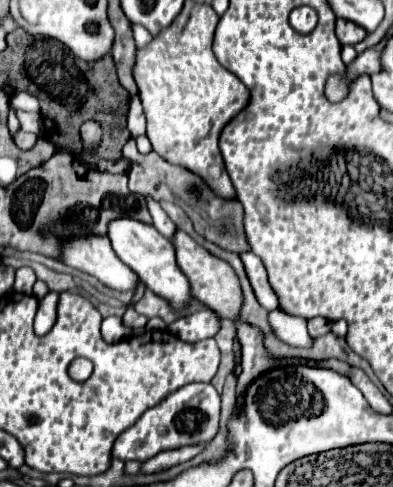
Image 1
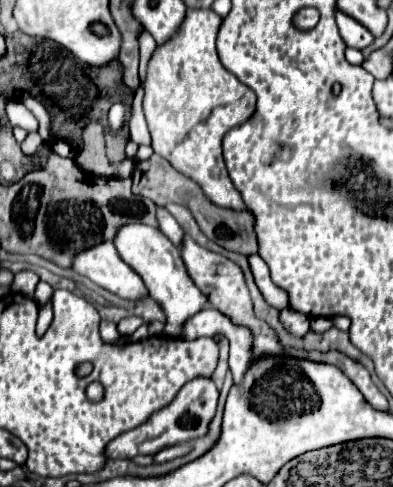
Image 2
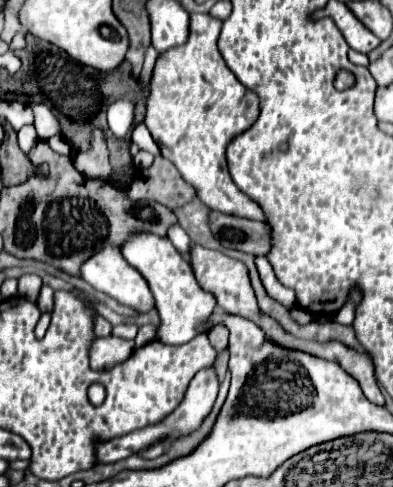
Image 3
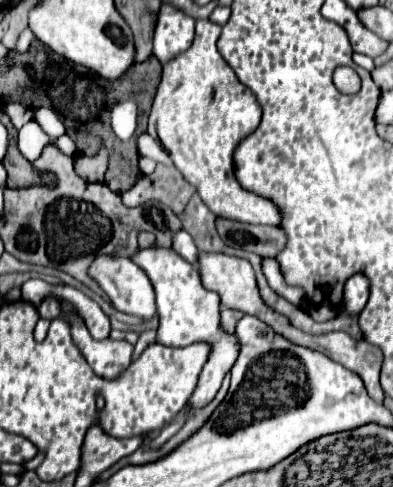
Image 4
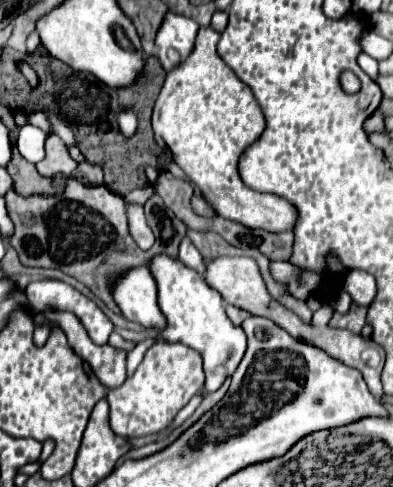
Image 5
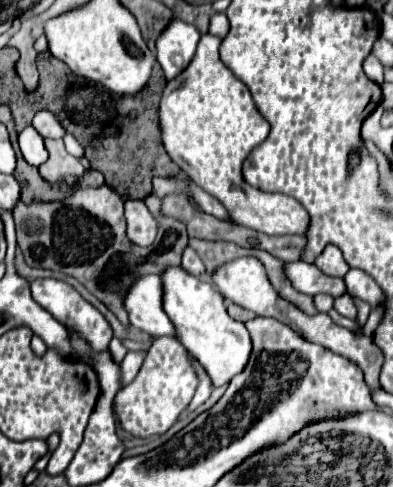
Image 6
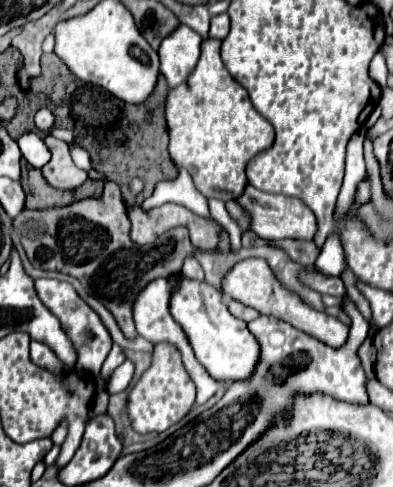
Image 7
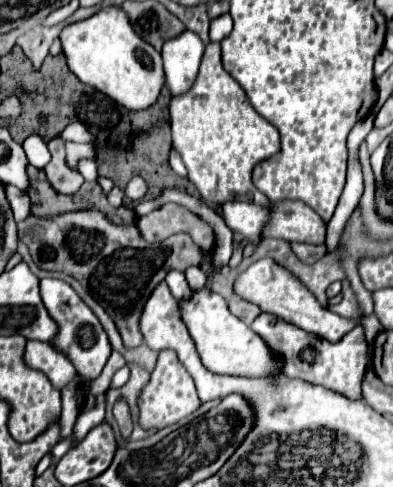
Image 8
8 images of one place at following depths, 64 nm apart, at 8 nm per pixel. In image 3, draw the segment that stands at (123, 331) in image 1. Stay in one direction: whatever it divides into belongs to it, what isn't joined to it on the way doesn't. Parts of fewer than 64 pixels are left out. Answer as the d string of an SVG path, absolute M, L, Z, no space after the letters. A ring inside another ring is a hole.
M94 310L94 336L96 338L102 338L102 336L110 336L110 322L106 318L102 318L96 310Z

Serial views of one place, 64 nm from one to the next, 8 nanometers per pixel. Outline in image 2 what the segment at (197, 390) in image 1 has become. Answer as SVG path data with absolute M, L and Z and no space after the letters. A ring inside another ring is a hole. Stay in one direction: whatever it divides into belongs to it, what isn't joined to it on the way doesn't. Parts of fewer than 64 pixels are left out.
M194 378L192 382L184 384L184 388L180 390L180 394L176 396L176 400L172 404L168 404L168 408L158 410L144 426L138 426L134 430L128 430L126 434L116 436L104 450L104 456L108 460L116 460L116 458L134 458L134 454L156 454L166 446L172 444L180 444L180 442L188 442L190 438L198 438L202 434L206 434L208 424L216 412L216 404L218 404L218 388L214 384L212 378Z

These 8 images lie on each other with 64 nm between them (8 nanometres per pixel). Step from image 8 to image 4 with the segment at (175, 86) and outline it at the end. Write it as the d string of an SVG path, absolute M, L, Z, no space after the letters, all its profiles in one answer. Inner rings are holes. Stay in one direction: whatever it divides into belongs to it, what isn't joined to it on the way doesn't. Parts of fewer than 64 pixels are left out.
M162 4L156 32L154 32L154 56L166 64L180 52L188 50L194 40L194 20L172 6Z

